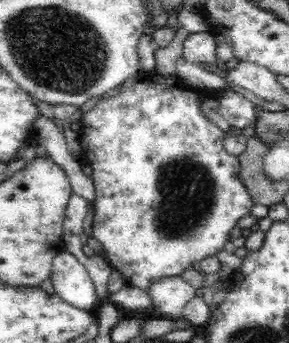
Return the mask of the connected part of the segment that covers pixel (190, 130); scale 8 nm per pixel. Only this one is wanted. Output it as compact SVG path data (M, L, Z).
M154 72L154 76L148 76L142 80L138 86L126 89L126 92L117 94L110 99L98 101L89 112L81 118L81 130L79 141L83 150L83 161L92 166L94 180L93 184L96 191L96 200L93 204L92 226L89 238L96 239L100 243L102 256L111 264L111 266L122 274L126 284L138 286L142 290L148 290L151 281L155 278L178 276L190 268L194 262L200 262L206 257L215 255L218 250L222 250L226 241L229 240L228 232L236 226L236 220L246 216L252 208L252 199L250 191L246 184L239 178L240 163L236 155L229 154L224 149L224 133L216 125L208 121L198 108L198 102L176 102L176 100L200 100L202 96L190 96L190 85L182 86L182 80L176 78L164 78Z

